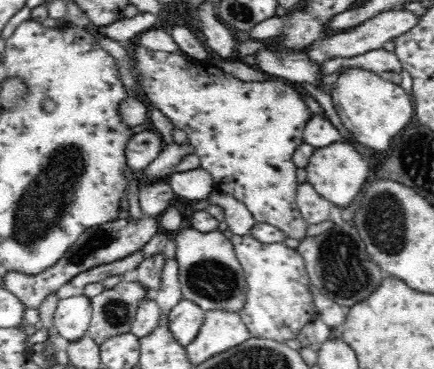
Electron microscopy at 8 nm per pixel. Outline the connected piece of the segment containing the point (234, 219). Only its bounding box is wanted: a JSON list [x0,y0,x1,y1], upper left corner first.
[206,190,254,235]

